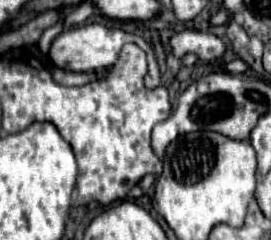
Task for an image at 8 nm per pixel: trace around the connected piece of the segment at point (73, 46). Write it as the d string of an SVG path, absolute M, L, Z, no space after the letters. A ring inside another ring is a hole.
M88 24L88 26L80 26L80 28L72 28L72 30L66 30L62 34L58 34L54 40L52 40L52 46L50 46L50 60L56 68L62 68L62 70L70 70L70 72L88 72L88 74L94 74L94 70L106 70L106 66L114 64L116 58L118 58L118 52L120 48L126 44L126 42L134 42L138 44L146 54L148 54L148 76L146 76L146 88L156 88L160 84L160 72L158 72L158 64L156 64L156 58L154 58L154 52L152 48L136 34L128 34L124 30L116 30L116 28L106 28L102 24Z

